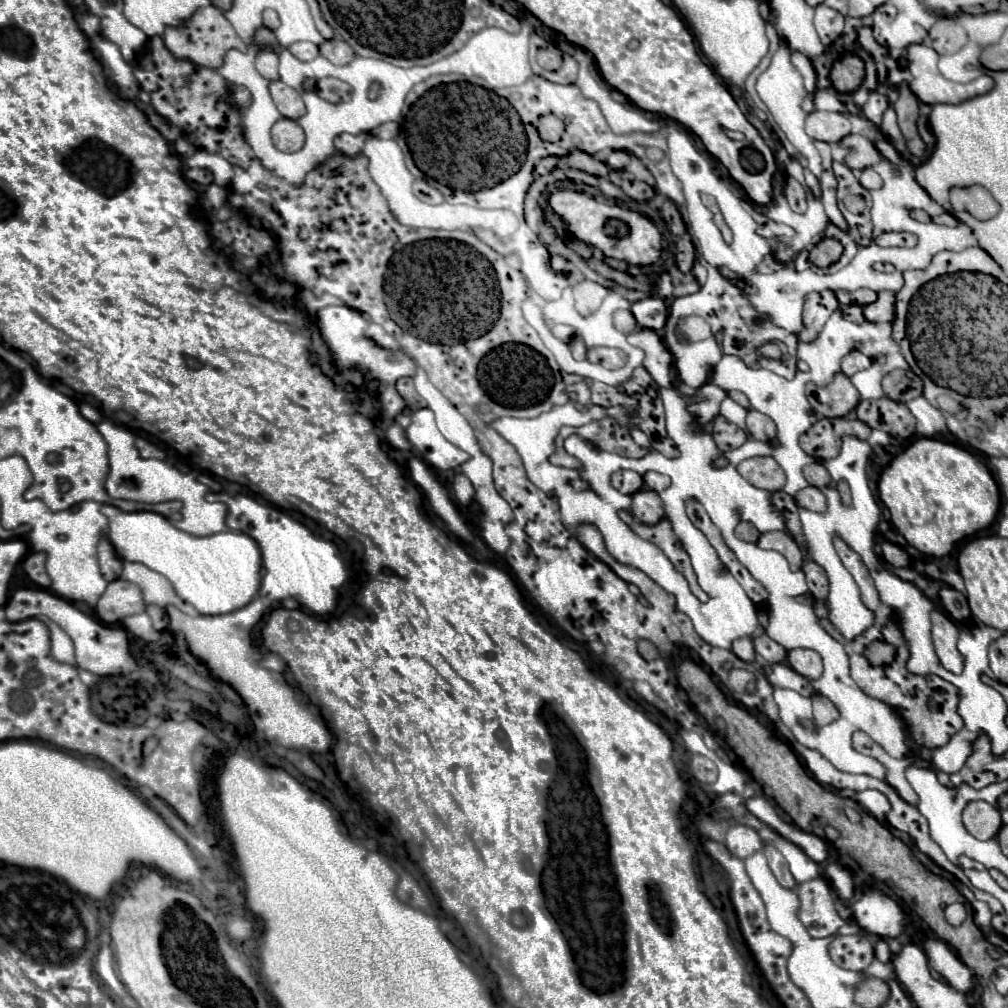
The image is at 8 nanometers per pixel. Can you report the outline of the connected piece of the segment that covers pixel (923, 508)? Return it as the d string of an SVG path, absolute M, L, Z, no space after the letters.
M935 438L915 440L891 462L879 480L879 498L889 508L893 526L903 534L907 544L917 548L921 554L935 558L947 556L959 540L987 528L999 512L999 490L989 468L967 450Z

